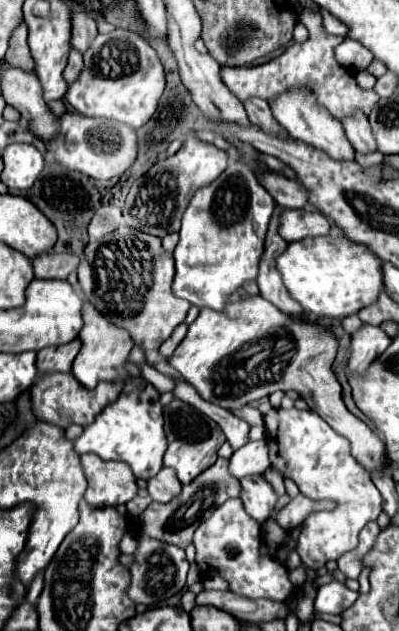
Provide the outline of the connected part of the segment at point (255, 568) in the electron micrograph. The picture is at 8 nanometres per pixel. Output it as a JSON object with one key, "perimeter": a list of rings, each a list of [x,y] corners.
{"perimeter":[[[227,499],[219,505],[209,519],[205,519],[197,531],[193,545],[197,549],[197,565],[205,575],[219,575],[231,583],[231,591],[249,599],[269,597],[275,601],[285,601],[293,597],[295,587],[287,577],[287,569],[279,565],[273,557],[263,557],[259,553],[261,545],[261,523],[251,519],[241,499]]]}

